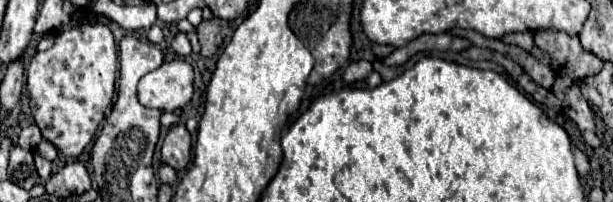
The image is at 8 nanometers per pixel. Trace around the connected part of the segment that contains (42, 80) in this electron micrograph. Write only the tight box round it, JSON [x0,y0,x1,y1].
[26,25,118,157]

